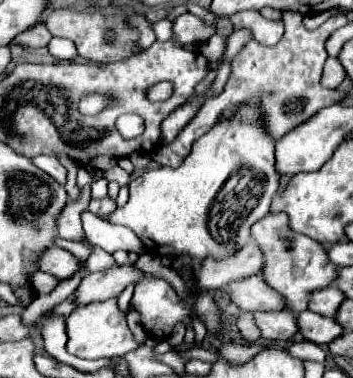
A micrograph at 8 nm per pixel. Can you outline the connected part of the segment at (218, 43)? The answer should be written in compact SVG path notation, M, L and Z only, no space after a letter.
M215 33L211 39L207 39L207 41L199 47L199 51L201 51L209 61L219 61L219 59L223 57L225 49L227 49L227 37L223 37L223 35L219 35L219 33Z

